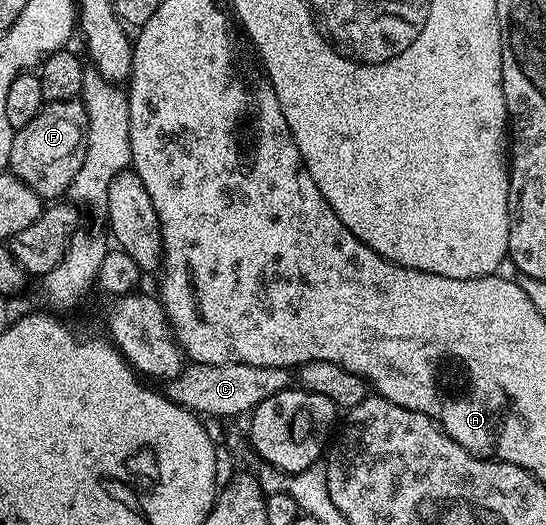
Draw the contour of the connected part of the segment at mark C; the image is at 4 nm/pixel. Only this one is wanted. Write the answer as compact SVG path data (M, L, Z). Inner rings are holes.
M200 364L187 365L165 383L164 393L171 402L192 410L199 416L230 420L237 414L249 415L268 396L287 389L292 374L285 366L257 366L256 364Z

